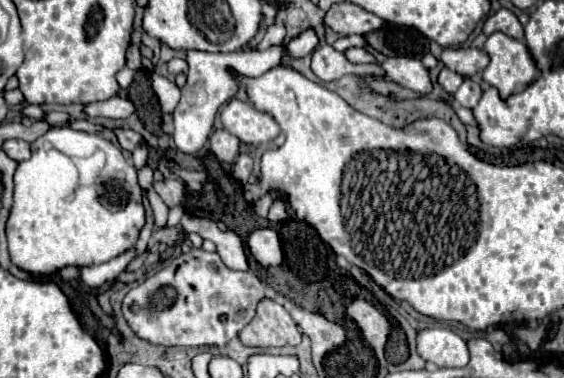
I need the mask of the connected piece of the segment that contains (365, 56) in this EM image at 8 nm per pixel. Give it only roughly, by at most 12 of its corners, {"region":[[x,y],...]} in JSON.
{"region":[[348,49],[344,55],[352,63],[374,63],[364,49]]}

